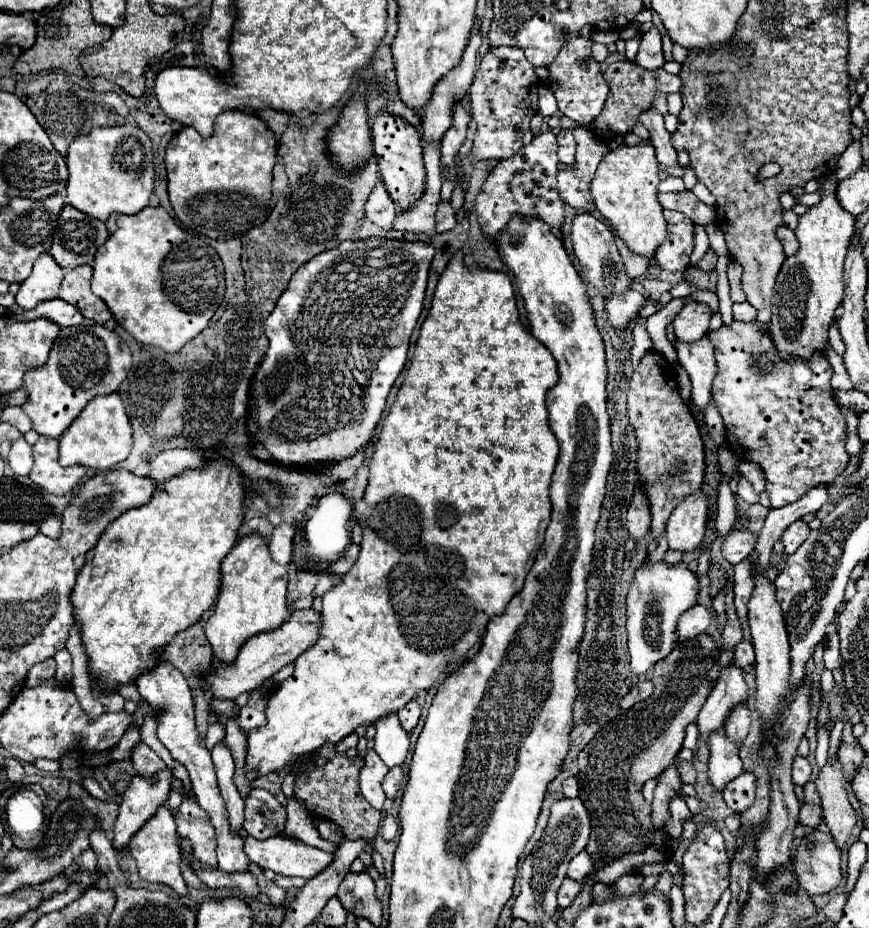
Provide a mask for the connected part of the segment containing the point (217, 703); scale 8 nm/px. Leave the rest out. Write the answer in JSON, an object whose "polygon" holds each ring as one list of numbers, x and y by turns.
{"polygon":[[213,700,213,712,217,712,219,718,221,718,221,716,223,716,223,718,235,716,233,710,235,710,235,706,233,706,231,700]]}

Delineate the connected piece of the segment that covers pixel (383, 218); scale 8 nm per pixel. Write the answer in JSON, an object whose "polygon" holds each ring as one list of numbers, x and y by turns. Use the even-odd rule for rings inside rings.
{"polygon":[[381,176,377,178,377,184,373,188,373,192,367,198,365,204,365,216,367,220,371,220,373,224,381,226,383,230,391,230,393,228,393,218,395,218,395,204,381,180]]}

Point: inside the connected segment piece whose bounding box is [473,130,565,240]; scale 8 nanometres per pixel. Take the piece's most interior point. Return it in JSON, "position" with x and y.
{"position":[524,185]}

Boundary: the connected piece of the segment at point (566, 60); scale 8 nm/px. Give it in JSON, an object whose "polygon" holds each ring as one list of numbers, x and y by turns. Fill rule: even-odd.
{"polygon":[[563,30,563,34,567,36,567,44,561,46,557,58,553,60,553,66,549,66,549,78,547,78,547,86,551,88,557,104,559,104,559,112,571,120,575,120,579,126,593,130,593,120,601,114,603,104,609,96,609,84,603,78,603,72,599,68,599,62,593,60,591,56,591,46,595,42,599,42,599,36,611,36,611,42,617,42,619,36,615,32,609,30,591,30,591,36,585,38,581,34,569,34,567,30]]}

